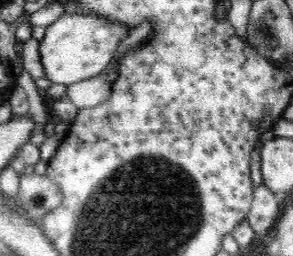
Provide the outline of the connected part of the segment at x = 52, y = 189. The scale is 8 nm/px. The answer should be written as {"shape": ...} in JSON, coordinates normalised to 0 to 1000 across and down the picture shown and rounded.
{"shape":[[[109,676],[65,684],[68,801],[96,820],[109,859],[140,859],[157,836],[212,801],[212,738],[164,688]]]}

